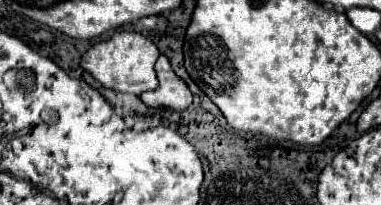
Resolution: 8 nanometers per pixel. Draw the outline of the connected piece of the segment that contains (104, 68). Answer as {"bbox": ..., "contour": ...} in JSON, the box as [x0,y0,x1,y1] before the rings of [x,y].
{"bbox":[81,31,159,95],"contour":[[[115,31],[107,41],[95,43],[87,53],[81,55],[81,67],[107,89],[141,95],[145,91],[155,89],[157,85],[157,75],[153,69],[157,57],[159,49],[151,39],[131,31]]]}

